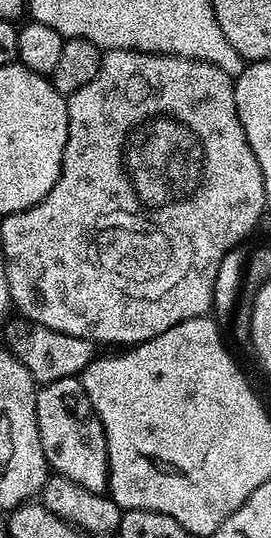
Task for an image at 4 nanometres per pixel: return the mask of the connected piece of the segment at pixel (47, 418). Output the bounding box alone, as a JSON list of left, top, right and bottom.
[36,378,108,494]

